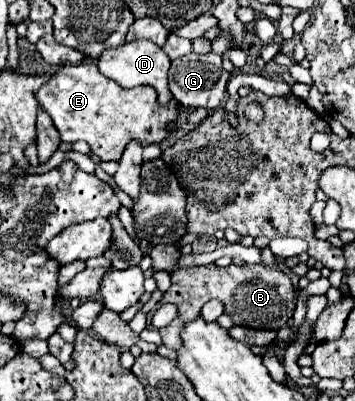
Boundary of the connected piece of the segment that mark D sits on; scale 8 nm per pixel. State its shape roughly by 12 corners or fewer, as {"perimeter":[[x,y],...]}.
{"perimeter":[[150,40],[126,42],[98,58],[122,88],[152,86],[166,106],[170,58]]}

